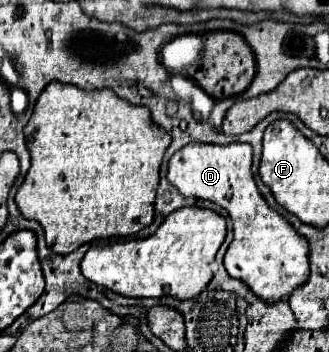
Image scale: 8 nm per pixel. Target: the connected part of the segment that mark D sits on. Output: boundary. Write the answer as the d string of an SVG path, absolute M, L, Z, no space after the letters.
M188 143L184 149L176 151L170 157L168 165L168 181L182 193L196 199L206 199L230 213L234 223L234 241L230 243L224 255L224 267L230 277L240 279L248 285L248 289L260 297L262 301L276 303L288 299L304 281L310 277L310 261L308 261L308 241L296 233L296 229L274 209L268 207L264 197L258 193L252 175L252 147L244 143L230 145L206 145L206 143Z

